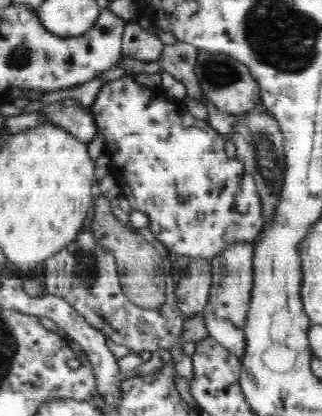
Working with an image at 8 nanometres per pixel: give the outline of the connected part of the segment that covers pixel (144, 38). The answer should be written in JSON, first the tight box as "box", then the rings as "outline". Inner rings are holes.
{"box":[122,20,165,62],"outline":[[[135,20],[127,22],[122,37],[122,53],[124,56],[140,61],[158,62],[164,45],[165,43],[160,41],[156,33],[153,34],[144,30]]]}

